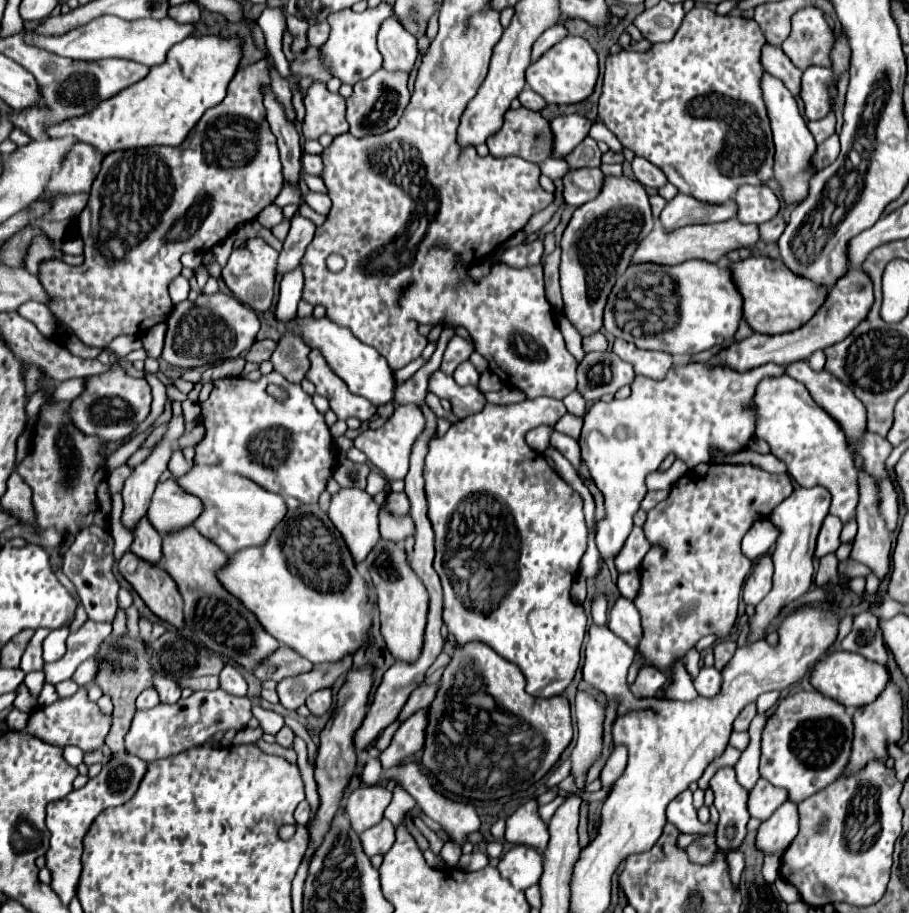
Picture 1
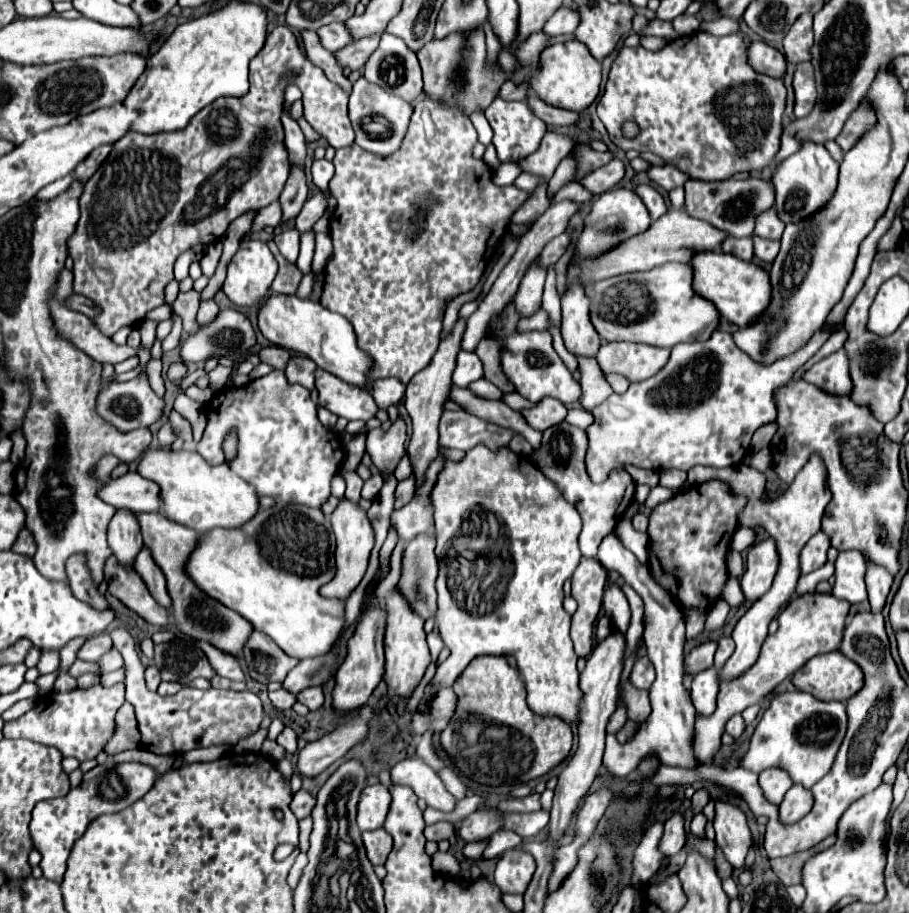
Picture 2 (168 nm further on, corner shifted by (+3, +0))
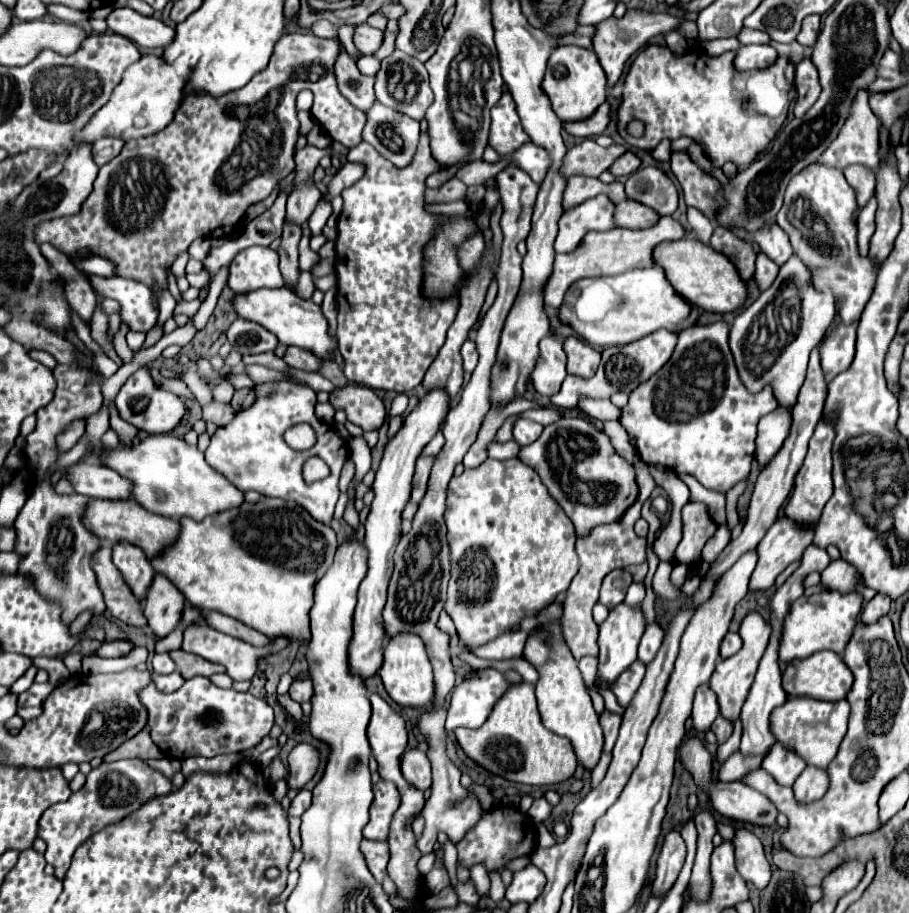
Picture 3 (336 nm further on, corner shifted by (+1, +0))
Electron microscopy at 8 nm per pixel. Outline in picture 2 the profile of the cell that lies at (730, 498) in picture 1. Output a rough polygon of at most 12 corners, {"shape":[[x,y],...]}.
{"shape":[[706,482],[656,506],[648,566],[708,610],[746,500]]}

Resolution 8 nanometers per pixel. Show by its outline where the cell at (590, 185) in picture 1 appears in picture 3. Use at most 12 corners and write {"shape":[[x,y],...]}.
{"shape":[[624,152],[608,170],[626,178],[640,166],[632,152]]}

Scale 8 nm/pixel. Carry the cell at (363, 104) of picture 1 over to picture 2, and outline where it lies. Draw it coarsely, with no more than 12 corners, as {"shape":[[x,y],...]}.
{"shape":[[354,82],[348,110],[358,146],[378,156],[400,148],[410,104]]}

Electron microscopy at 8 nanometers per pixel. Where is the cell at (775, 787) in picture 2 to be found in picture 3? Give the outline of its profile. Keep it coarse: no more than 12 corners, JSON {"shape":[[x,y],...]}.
{"shape":[[776,744],[762,768],[780,786],[792,786],[806,768]]}

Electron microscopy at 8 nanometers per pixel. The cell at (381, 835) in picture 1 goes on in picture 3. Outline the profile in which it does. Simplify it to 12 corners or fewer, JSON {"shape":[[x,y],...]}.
{"shape":[[362,840],[368,870],[378,882],[386,876],[388,842]]}

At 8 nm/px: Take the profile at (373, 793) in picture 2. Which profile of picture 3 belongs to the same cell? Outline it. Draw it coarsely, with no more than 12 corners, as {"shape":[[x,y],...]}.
{"shape":[[394,784],[374,786],[364,838],[386,840],[400,806]]}

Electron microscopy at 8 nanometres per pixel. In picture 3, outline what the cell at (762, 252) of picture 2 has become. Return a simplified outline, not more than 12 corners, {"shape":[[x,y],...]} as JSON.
{"shape":[[760,252],[754,278],[766,290],[776,276],[778,266]]}

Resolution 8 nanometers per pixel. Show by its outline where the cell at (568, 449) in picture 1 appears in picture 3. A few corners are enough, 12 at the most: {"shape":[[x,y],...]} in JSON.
{"shape":[[580,418],[548,424],[518,458],[576,536],[620,520],[634,466]]}

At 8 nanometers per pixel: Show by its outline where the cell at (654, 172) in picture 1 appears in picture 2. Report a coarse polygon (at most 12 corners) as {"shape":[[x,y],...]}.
{"shape":[[674,164],[652,166],[648,170],[652,182],[664,190],[672,190],[690,180]]}

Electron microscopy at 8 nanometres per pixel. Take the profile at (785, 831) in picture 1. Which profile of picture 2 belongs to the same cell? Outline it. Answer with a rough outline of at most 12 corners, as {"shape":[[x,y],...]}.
{"shape":[[794,784],[782,804],[780,820],[798,822],[812,810],[814,796]]}

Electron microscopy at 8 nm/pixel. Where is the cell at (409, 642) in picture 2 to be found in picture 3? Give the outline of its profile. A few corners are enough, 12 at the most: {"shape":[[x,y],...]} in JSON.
{"shape":[[412,632],[394,636],[380,678],[400,706],[428,708],[432,664]]}

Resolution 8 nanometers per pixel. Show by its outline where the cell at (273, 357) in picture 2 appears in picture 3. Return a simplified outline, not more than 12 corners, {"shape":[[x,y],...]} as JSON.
{"shape":[[288,346],[282,360],[288,366],[316,372],[320,360],[312,352]]}

